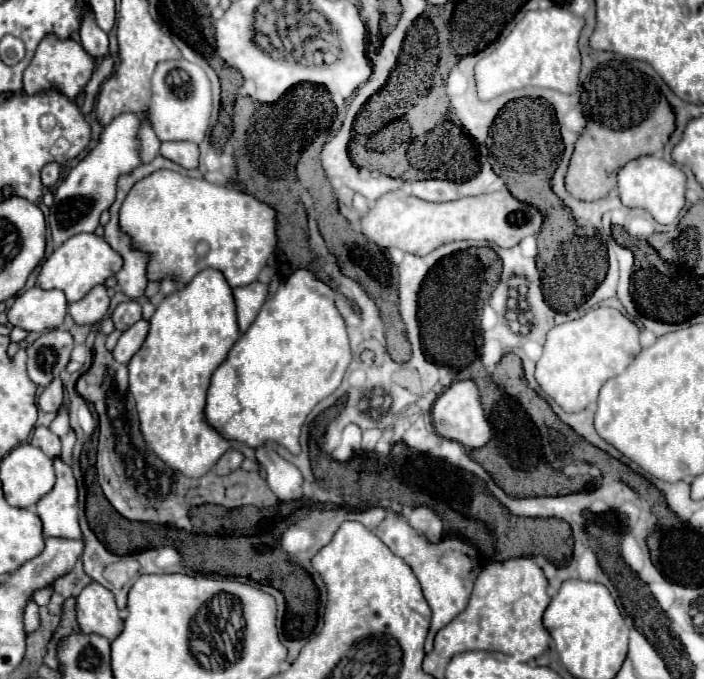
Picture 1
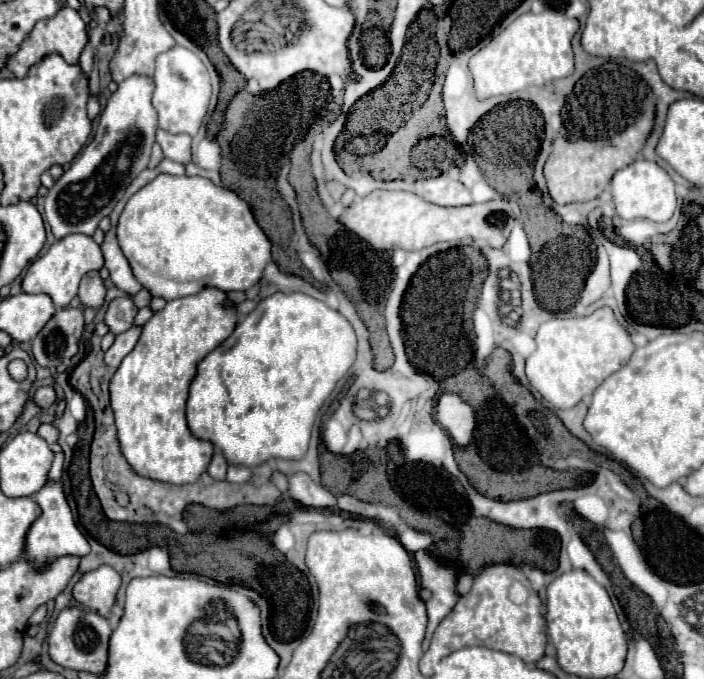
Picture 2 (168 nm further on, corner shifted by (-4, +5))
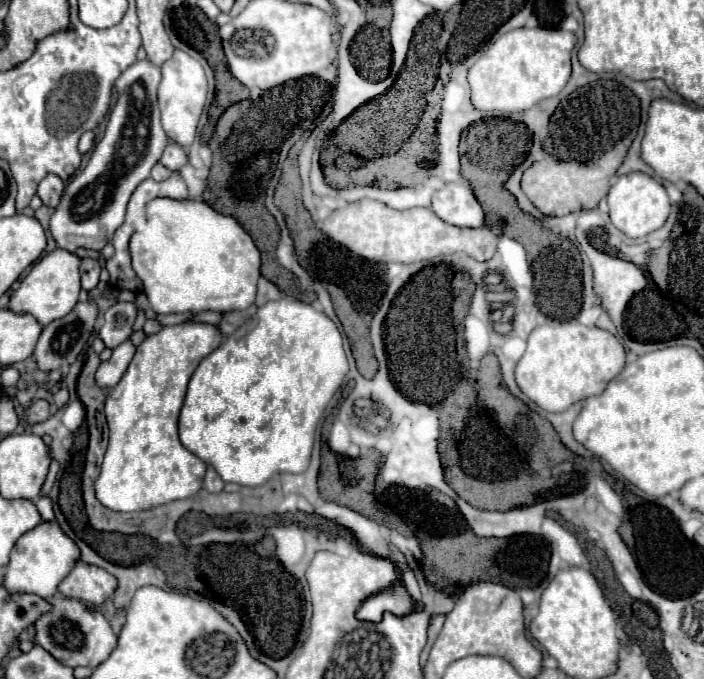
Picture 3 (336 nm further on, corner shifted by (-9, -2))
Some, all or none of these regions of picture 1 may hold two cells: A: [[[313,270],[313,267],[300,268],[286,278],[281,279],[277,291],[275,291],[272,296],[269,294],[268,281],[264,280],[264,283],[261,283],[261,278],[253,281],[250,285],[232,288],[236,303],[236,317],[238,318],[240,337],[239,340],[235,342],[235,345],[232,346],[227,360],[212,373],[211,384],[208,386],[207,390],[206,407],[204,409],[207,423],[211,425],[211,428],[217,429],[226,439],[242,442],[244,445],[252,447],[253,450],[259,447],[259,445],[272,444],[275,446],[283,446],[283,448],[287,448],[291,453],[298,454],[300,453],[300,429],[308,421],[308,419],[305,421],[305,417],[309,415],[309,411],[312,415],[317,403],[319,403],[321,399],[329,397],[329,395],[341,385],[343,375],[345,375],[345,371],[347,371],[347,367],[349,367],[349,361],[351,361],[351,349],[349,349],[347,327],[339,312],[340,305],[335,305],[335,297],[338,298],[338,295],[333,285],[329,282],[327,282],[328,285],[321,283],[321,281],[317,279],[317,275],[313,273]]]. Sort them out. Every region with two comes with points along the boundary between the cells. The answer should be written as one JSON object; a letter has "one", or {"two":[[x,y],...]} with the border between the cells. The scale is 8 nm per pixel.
{"A":{"two":[[269,295],[260,307],[256,317],[246,330],[240,334]]}}

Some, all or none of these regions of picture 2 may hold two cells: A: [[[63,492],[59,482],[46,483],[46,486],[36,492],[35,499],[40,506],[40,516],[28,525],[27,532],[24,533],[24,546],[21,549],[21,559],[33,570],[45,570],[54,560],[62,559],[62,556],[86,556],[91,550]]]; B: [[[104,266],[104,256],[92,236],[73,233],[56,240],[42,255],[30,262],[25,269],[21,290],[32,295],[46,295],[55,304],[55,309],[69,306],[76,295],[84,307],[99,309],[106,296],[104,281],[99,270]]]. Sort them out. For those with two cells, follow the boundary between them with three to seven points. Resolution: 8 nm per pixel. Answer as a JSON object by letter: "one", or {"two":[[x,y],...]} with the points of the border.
{"A":"one","B":{"two":[[97,271],[89,271],[79,281],[78,294]]}}

